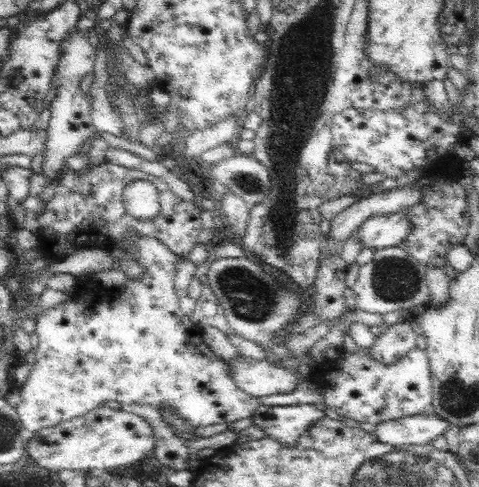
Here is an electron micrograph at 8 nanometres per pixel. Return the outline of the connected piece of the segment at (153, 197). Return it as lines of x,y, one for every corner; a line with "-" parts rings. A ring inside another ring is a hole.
147,183
128,184
123,190
123,205
136,220
154,220
160,214
158,189

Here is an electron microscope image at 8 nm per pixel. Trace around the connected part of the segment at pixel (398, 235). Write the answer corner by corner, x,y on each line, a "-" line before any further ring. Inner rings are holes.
402,213
374,215
367,218
358,228
358,237
362,248
370,248
376,252
391,246
398,246
408,232
412,230
412,223

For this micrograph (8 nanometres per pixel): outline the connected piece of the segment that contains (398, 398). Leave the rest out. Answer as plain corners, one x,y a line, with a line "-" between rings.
358,348
338,358
316,364
307,377
315,382
324,395
325,407
340,417
353,418
359,423
380,424
384,421
422,414
432,401
429,358
425,350
413,348
394,364
380,364
373,360
367,349

